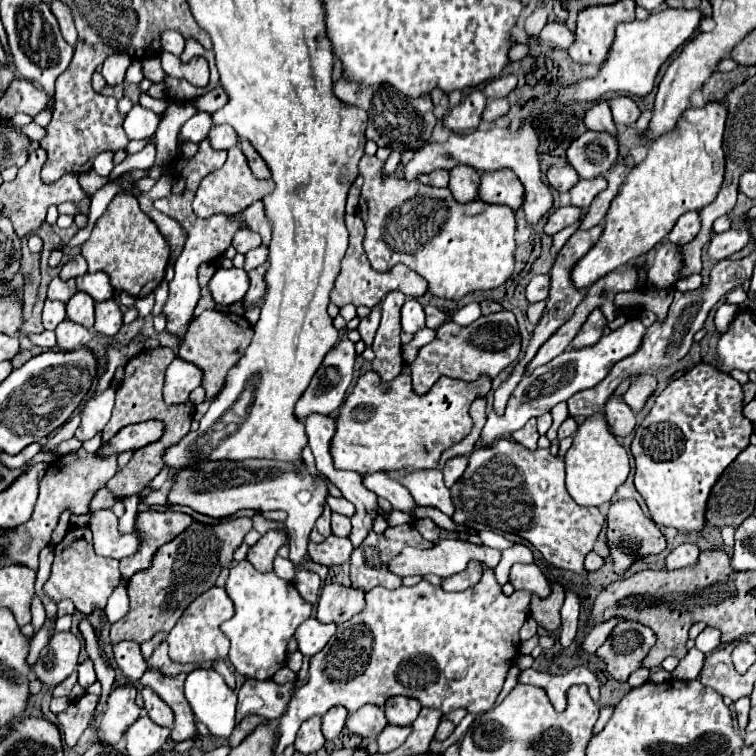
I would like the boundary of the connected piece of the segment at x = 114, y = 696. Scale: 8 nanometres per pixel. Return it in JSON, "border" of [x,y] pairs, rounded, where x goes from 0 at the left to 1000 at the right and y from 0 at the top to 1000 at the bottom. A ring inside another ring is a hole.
{"border":[[[175,905],[148,913],[138,947],[132,952],[132,979],[140,984],[156,984],[164,968],[183,952],[185,934],[180,931],[180,910]]]}

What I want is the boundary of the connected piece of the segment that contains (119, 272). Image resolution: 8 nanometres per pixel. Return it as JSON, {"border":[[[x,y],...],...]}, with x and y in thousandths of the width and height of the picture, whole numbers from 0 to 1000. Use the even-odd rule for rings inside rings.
{"border":[[[153,257],[143,278],[127,291],[122,312],[108,323],[108,339],[116,347],[116,360],[140,360],[151,384],[172,392],[193,392],[193,384],[206,384],[217,370],[217,357],[225,341],[225,323],[217,317],[206,294],[190,283],[183,265],[172,257]]]}

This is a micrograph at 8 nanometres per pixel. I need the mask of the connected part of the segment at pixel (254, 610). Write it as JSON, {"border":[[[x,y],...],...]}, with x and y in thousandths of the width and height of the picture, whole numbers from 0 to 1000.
{"border":[[[328,741],[304,751],[299,783],[310,796],[310,815],[294,825],[294,836],[304,847],[304,876],[312,889],[325,897],[357,899],[378,878],[378,852],[392,831],[410,817],[413,799],[407,799],[392,775],[365,762],[365,757],[339,757]]]}

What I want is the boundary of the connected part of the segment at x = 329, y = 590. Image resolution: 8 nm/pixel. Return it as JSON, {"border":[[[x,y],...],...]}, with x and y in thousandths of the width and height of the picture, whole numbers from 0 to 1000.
{"border":[[[434,772],[423,783],[418,817],[423,823],[452,825],[481,807],[481,783],[452,772]]]}

